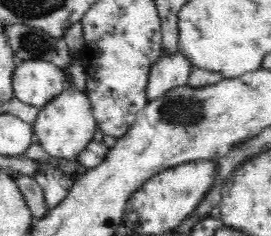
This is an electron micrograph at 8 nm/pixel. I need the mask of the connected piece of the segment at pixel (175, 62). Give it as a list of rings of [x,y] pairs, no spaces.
[[[180,50],[177,54],[162,55],[152,64],[150,70],[148,86],[146,86],[148,101],[153,102],[170,90],[187,86],[191,70],[190,61],[180,53]]]

